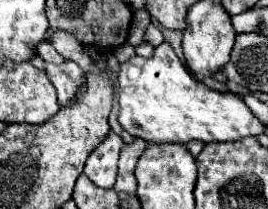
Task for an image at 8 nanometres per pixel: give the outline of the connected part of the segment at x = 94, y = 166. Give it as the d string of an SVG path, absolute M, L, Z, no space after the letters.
M108 133L108 137L90 153L84 173L100 187L114 187L118 175L118 155L124 141L116 133Z

